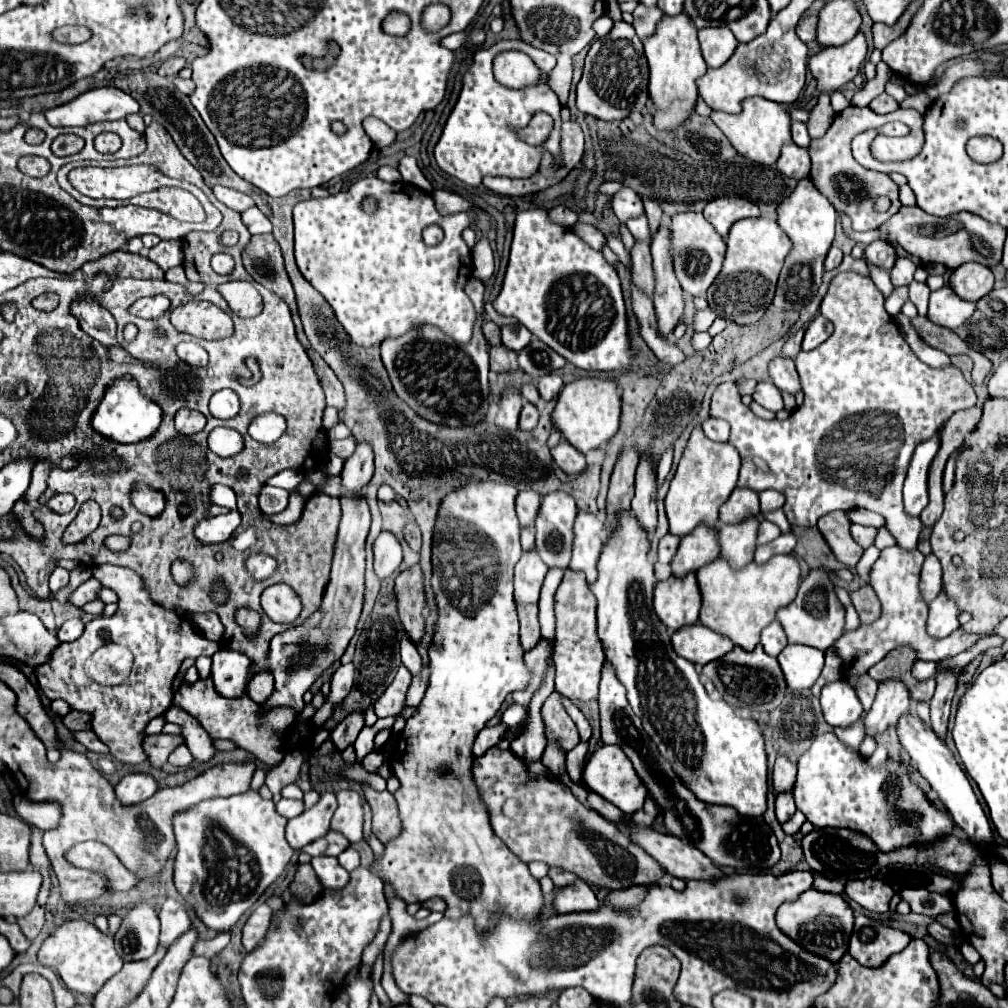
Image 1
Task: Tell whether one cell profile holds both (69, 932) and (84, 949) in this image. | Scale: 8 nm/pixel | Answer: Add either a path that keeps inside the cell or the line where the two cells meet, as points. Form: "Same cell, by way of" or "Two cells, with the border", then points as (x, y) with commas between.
Same cell, by way of (80, 935)

